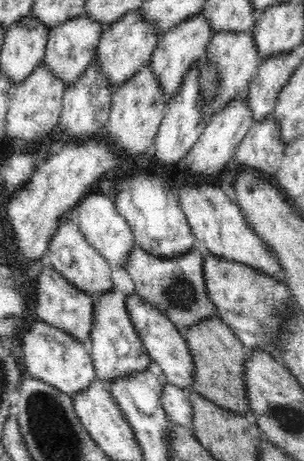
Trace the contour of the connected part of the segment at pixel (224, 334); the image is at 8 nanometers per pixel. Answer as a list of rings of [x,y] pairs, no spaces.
[[[216,313],[206,320],[196,323],[188,329],[180,330],[182,337],[190,347],[190,353],[194,357],[194,365],[196,365],[191,390],[196,391],[213,404],[234,413],[244,415],[250,412],[248,391],[244,387],[246,384],[246,379],[244,379],[246,356],[248,356],[249,349]]]

